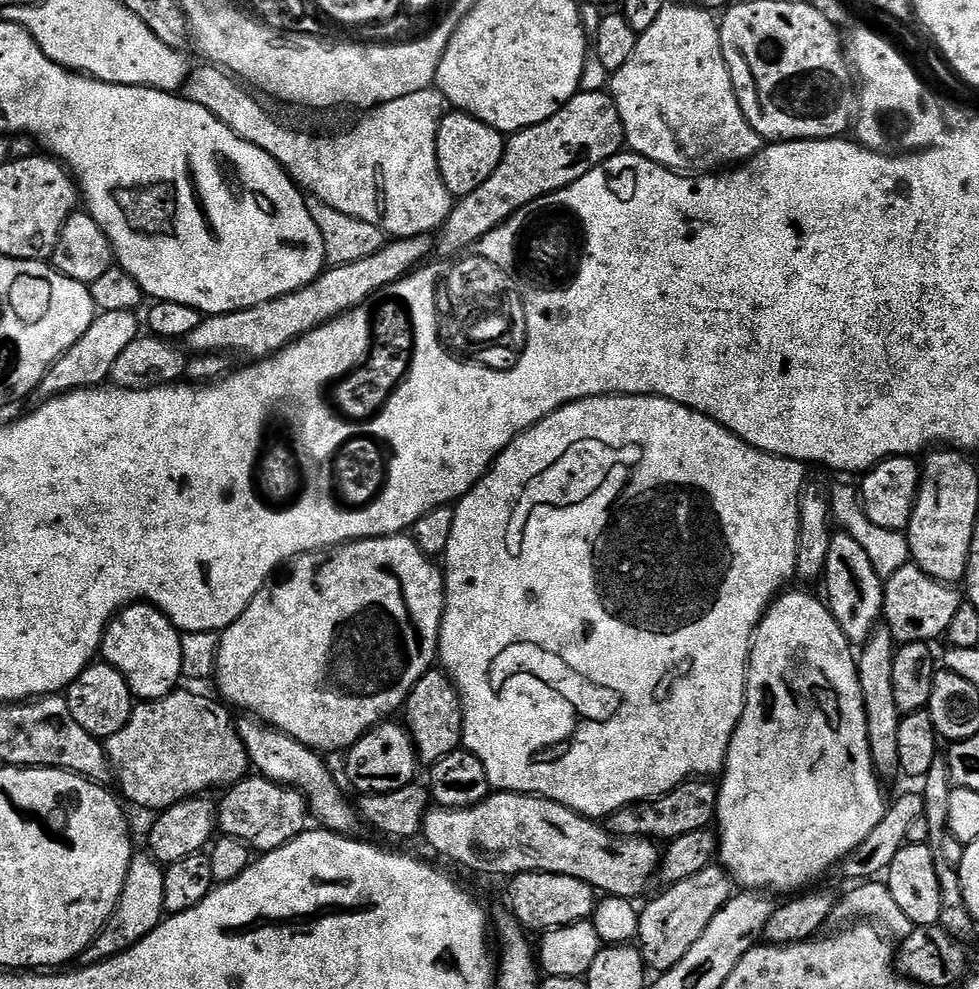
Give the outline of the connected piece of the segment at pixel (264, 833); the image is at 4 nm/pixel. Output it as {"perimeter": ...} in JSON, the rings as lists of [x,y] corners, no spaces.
{"perimeter":[[[249,774],[231,785],[224,794],[218,800],[216,810],[219,831],[230,838],[238,838],[257,853],[286,846],[286,842],[300,836],[309,827],[308,801],[297,788],[290,788],[287,784],[275,784],[262,775]]]}

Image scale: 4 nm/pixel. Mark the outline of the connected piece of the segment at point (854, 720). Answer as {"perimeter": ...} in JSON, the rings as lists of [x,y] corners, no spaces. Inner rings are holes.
{"perimeter":[[[785,590],[764,611],[764,617],[756,627],[756,633],[752,635],[752,652],[748,655],[748,689],[744,695],[744,709],[728,747],[724,771],[718,780],[720,793],[714,821],[715,827],[718,829],[719,863],[741,889],[767,890],[769,893],[799,893],[801,890],[815,885],[812,883],[819,876],[826,875],[831,868],[833,871],[844,856],[850,854],[850,850],[854,850],[854,846],[858,846],[862,842],[862,838],[866,838],[866,834],[870,834],[870,830],[874,830],[874,826],[878,826],[878,822],[882,822],[886,811],[886,799],[884,800],[884,792],[880,789],[881,777],[876,775],[876,767],[872,765],[870,758],[870,742],[866,734],[866,710],[862,702],[862,686],[858,682],[856,661],[853,645],[849,644],[846,634],[842,634],[842,626],[838,626],[834,614],[821,597],[819,600],[818,597],[811,596],[808,592]]]}

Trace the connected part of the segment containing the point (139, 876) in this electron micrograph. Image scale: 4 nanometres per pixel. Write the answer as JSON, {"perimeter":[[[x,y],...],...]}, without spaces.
{"perimeter":[[[137,851],[133,855],[118,906],[104,929],[97,934],[96,941],[84,951],[82,960],[85,965],[100,964],[120,952],[130,950],[139,940],[146,938],[146,934],[153,932],[160,925],[161,920],[165,919],[162,898],[164,886],[166,886],[164,870],[165,865],[159,864],[147,851]]]}

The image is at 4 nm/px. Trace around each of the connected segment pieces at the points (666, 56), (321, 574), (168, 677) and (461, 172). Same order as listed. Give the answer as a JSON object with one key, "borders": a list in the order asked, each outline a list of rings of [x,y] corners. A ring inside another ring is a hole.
{"borders":[[[[668,3],[654,26],[637,35],[634,54],[617,72],[611,73],[610,95],[618,106],[618,114],[622,114],[624,139],[631,151],[673,172],[712,174],[725,166],[740,166],[751,160],[761,150],[762,137],[746,122],[746,114],[738,106],[722,54],[717,17],[712,17],[715,15],[709,9],[692,4]]],[[[411,535],[361,538],[337,547],[328,555],[332,554],[333,556],[328,556],[317,564],[304,564],[301,568],[294,569],[292,576],[286,577],[281,584],[269,583],[262,590],[258,590],[258,594],[254,594],[243,614],[219,633],[220,646],[214,673],[214,683],[216,682],[216,688],[221,692],[219,695],[233,709],[241,708],[244,714],[251,714],[255,719],[263,720],[270,727],[277,728],[279,732],[290,734],[290,738],[302,742],[306,747],[324,754],[329,754],[328,752],[334,751],[335,748],[351,748],[358,742],[358,738],[362,738],[374,725],[387,721],[391,717],[388,715],[395,708],[405,707],[410,690],[416,685],[418,678],[422,678],[424,673],[433,667],[437,659],[444,613],[444,574],[441,565],[433,557],[427,556],[413,542]]],[[[143,602],[129,604],[109,620],[104,630],[104,640],[100,644],[103,663],[114,666],[120,671],[137,701],[160,700],[166,694],[177,691],[179,684],[176,683],[181,682],[183,677],[181,635],[180,629],[172,625],[153,604]]],[[[452,110],[444,115],[436,125],[436,165],[450,195],[459,198],[478,190],[478,186],[498,170],[505,143],[505,133],[491,128],[469,112]]]]}

